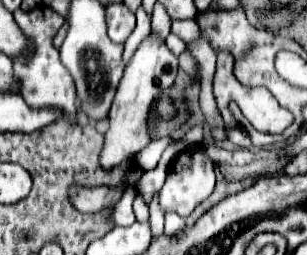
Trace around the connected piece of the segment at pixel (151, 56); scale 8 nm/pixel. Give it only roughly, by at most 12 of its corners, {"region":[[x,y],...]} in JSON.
{"region":[[153,33],[127,63],[109,113],[105,171],[149,145],[151,103],[177,57]]}

